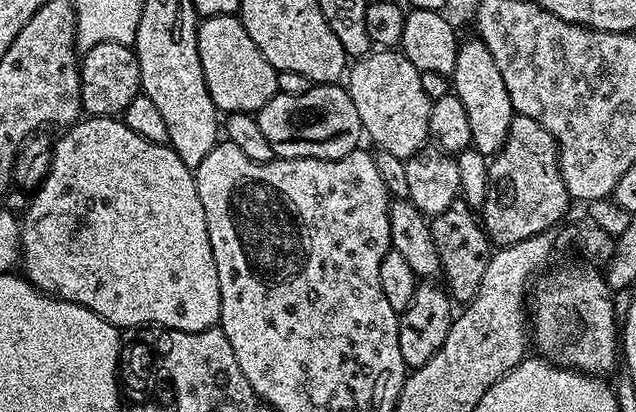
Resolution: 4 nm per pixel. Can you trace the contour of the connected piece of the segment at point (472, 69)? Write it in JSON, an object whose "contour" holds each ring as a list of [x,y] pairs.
{"contour":[[[474,37],[459,43],[458,57],[455,59],[454,70],[450,77],[453,95],[462,101],[462,106],[469,115],[470,130],[473,147],[487,156],[496,155],[503,146],[506,134],[509,132],[510,122],[515,112],[510,102],[510,94],[506,84],[495,65],[494,56],[485,46],[483,40]]]}

